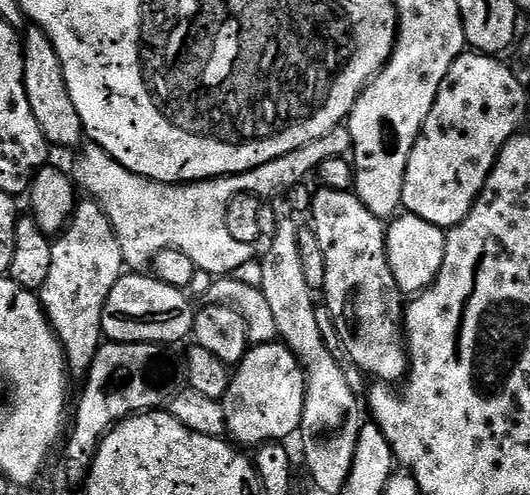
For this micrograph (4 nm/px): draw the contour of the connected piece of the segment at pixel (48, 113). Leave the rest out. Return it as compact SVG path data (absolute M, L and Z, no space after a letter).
M30 26L25 29L22 57L24 90L28 90L28 106L32 106L32 114L36 114L36 122L40 122L44 138L55 149L74 147L77 149L84 140L82 120L76 114L76 106L72 106L72 98L68 98L68 86L64 82L64 70L60 58L41 28Z

